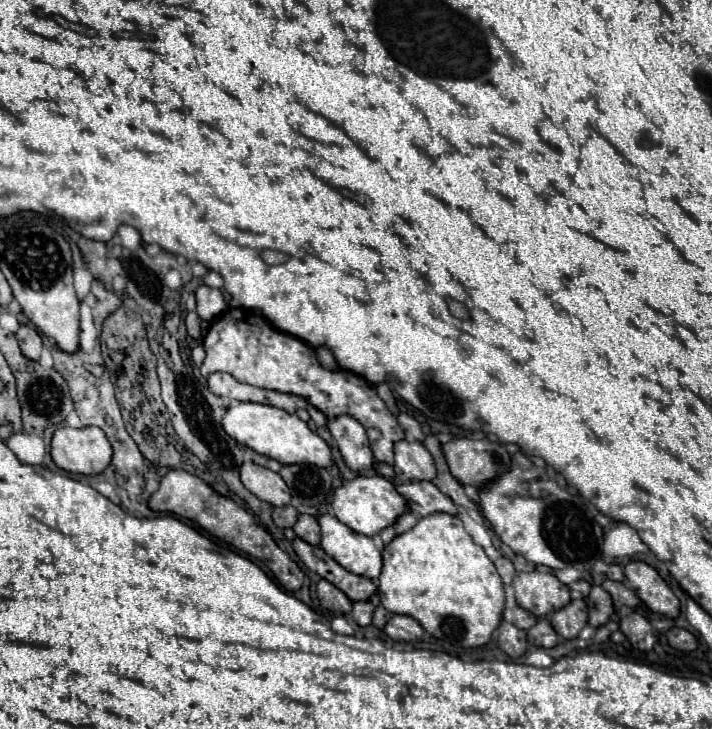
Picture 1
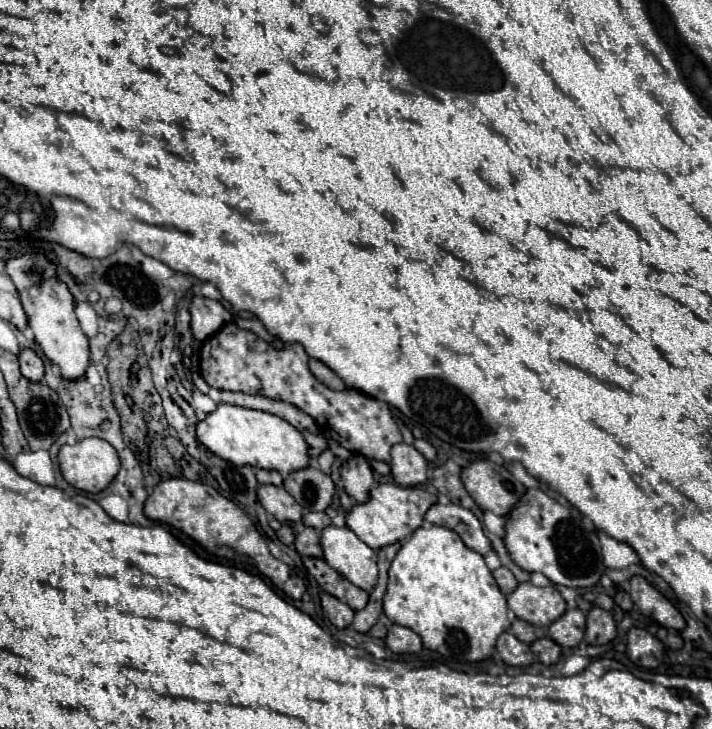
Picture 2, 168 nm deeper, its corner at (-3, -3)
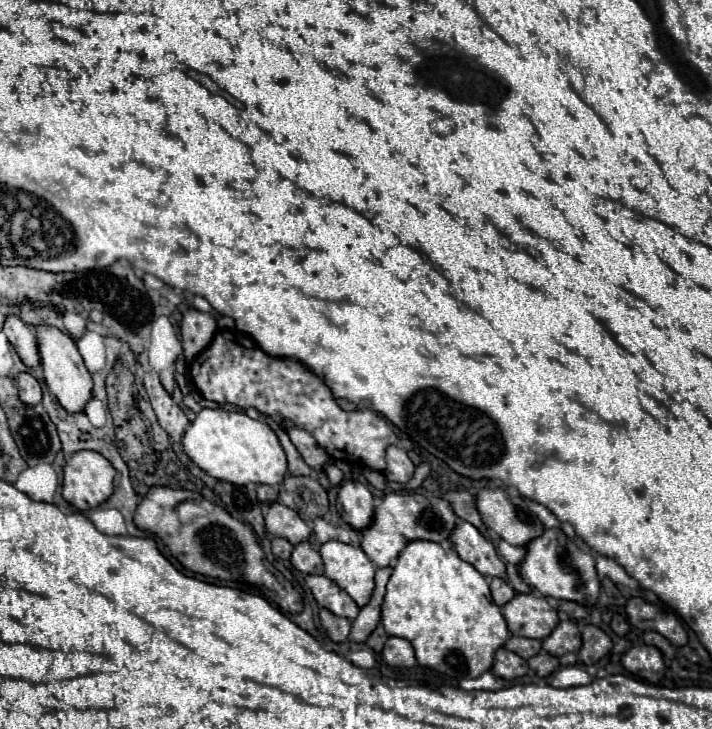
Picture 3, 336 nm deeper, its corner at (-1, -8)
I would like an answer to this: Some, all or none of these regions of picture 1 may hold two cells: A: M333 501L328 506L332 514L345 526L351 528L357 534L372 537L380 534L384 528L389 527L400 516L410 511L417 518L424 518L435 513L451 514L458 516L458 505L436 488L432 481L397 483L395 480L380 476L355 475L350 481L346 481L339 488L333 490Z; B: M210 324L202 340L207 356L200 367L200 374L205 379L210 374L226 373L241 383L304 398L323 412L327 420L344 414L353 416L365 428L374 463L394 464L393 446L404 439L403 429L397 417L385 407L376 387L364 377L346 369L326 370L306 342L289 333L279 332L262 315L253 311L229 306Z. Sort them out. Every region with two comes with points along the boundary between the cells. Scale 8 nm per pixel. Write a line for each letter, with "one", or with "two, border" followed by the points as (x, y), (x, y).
A: two, border (397, 483), (395, 485), (396, 489), (406, 501), (408, 510)
B: one

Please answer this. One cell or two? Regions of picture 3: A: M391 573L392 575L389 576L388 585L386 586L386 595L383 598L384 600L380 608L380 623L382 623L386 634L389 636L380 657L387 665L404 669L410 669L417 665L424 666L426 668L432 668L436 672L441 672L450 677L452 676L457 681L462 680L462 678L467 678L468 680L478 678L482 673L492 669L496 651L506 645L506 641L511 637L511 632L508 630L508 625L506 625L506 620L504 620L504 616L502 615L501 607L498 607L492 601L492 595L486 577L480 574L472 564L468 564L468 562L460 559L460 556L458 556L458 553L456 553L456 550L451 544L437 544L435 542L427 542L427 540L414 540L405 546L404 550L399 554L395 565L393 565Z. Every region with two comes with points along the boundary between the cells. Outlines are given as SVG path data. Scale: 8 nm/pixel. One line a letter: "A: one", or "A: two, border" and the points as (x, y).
A: two, border (389, 637), (395, 635), (405, 639), (413, 649), (417, 664)

